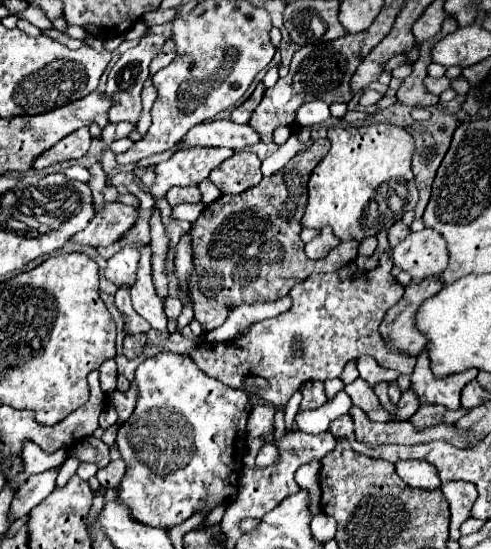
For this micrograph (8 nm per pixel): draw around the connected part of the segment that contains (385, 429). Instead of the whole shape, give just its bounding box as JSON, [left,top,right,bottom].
[349,407,459,445]

